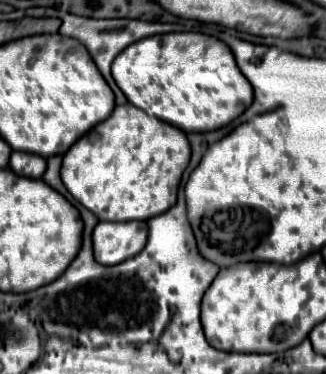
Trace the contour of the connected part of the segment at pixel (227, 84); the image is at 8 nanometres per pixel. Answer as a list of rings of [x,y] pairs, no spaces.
[[[170,32],[134,42],[112,64],[112,76],[130,104],[184,132],[218,130],[238,118],[254,100],[252,84],[236,66],[232,50],[222,40],[206,36],[202,32]]]

